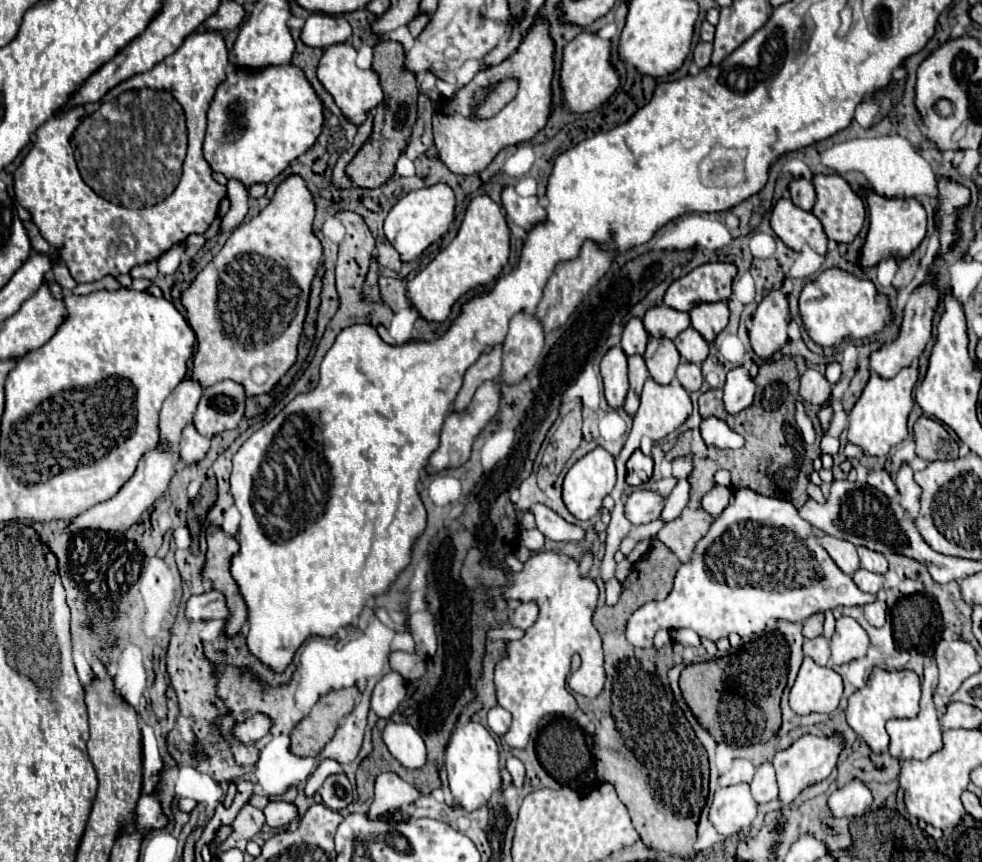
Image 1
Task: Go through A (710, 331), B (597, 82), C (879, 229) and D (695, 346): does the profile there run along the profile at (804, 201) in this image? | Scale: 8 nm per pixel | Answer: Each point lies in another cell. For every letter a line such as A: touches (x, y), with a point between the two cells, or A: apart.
A: apart
B: apart
C: apart
D: apart

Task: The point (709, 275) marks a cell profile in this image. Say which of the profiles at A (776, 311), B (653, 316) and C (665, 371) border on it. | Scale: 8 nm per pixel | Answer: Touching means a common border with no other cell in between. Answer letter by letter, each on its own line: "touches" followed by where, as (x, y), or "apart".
A: apart
B: touches (674, 308)
C: apart

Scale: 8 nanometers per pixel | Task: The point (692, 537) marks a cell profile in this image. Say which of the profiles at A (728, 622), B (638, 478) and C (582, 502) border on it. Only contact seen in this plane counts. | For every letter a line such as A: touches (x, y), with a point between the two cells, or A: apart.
A: touches (698, 541)
B: apart
C: apart

